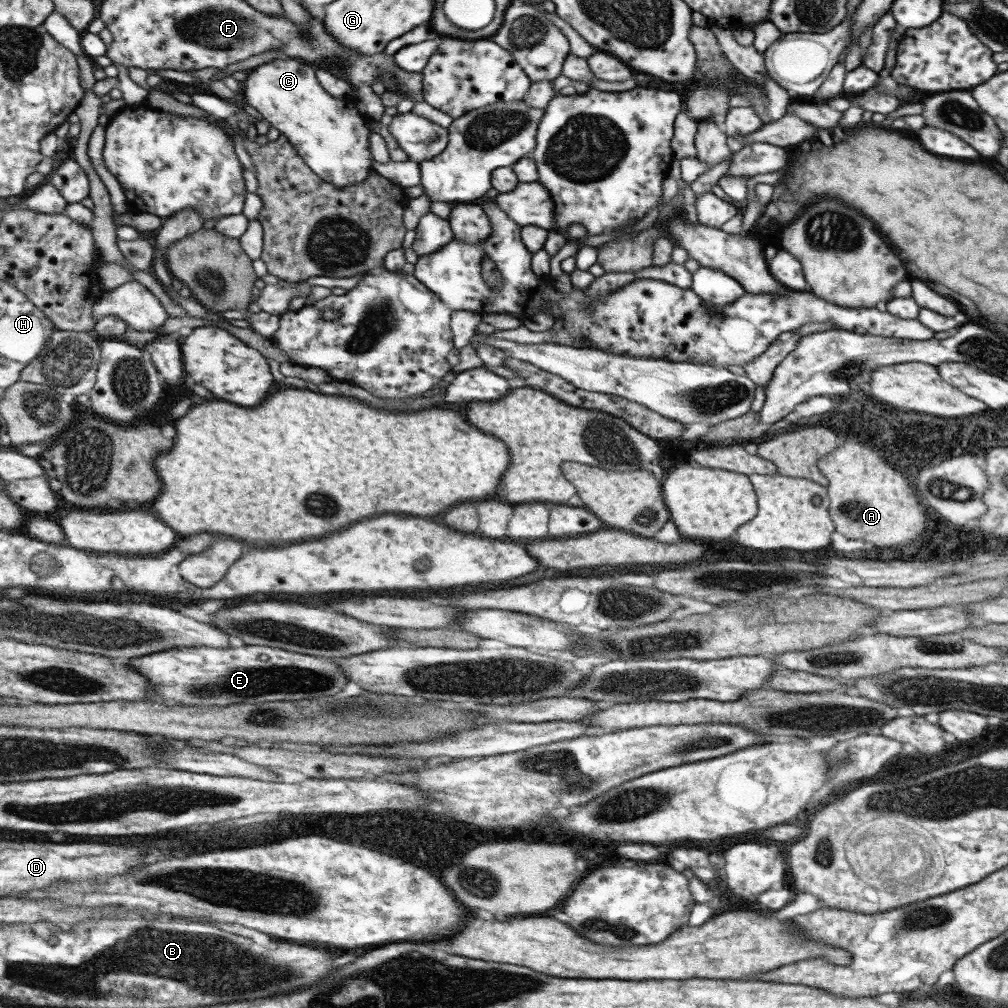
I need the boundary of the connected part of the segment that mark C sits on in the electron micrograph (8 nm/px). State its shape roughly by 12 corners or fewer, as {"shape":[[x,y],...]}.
{"shape":[[303,61],[247,72],[249,106],[323,180],[374,166],[354,101],[327,94]]}

